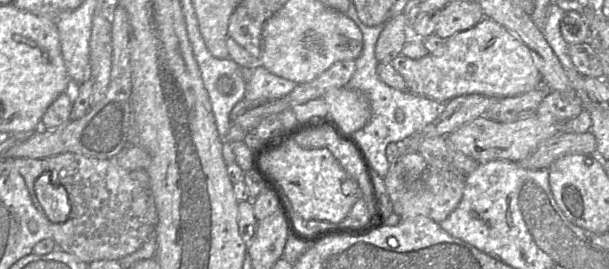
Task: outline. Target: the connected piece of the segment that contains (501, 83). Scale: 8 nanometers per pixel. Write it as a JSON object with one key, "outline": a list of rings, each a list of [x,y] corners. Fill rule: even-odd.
{"outline":[[[485,17],[475,26],[446,39],[440,55],[411,59],[400,53],[391,65],[405,80],[407,91],[441,103],[469,94],[501,99],[529,92],[542,83],[526,45],[507,28]]]}

